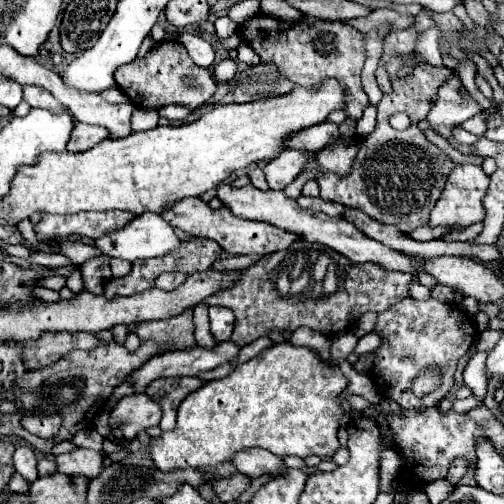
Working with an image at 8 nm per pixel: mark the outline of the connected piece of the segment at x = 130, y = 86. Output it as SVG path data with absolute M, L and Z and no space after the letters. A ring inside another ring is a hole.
M162 42L160 46L150 50L144 58L136 58L132 64L120 68L120 72L116 72L116 84L136 108L146 110L160 110L162 106L168 104L182 104L190 110L196 110L216 92L212 68L196 66L182 44L168 44L168 42ZM184 76L190 76L194 80L194 88L184 86L182 82Z

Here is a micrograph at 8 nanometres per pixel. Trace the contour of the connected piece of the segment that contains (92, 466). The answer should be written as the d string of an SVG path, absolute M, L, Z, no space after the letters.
M76 448L68 454L58 454L56 458L56 472L66 476L86 476L88 480L96 478L104 470L104 456L96 450Z

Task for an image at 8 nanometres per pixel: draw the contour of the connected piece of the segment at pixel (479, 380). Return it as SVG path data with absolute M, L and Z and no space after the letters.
M487 352L476 353L466 365L463 371L464 383L469 386L476 396L476 406L482 406L482 400L486 398L487 378L485 372L485 361Z

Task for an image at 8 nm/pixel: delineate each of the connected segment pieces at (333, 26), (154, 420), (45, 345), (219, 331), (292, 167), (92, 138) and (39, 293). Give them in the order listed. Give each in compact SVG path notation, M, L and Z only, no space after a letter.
M258 12L256 16L240 24L240 36L260 56L262 64L274 64L280 70L280 74L292 80L294 84L312 86L312 84L320 84L320 80L328 76L336 76L346 86L346 92L348 92L346 116L354 122L362 118L364 110L370 104L360 84L362 66L366 62L366 48L364 48L366 34L338 20L332 22L332 20L316 18L312 24L308 24L302 18L298 22L288 22L288 20L280 20Z
M132 394L122 398L110 414L110 426L118 428L124 438L132 440L138 432L158 426L160 406L148 398L148 394Z
M92 332L46 334L44 338L40 338L36 342L26 342L22 358L26 362L26 368L34 370L38 366L42 368L42 366L48 366L48 364L56 362L56 358L62 358L70 350L76 350L76 348L92 350L98 344L100 344L100 340Z
M210 306L210 330L216 340L228 340L234 330L234 314L222 306Z
M284 150L276 160L270 160L262 170L266 174L268 186L272 190L282 190L284 186L288 186L300 172L302 168L314 158L312 152L304 152L304 150Z
M76 122L66 150L68 152L84 152L84 150L90 150L92 146L96 146L98 142L102 142L104 138L108 138L108 132L102 126L90 126L90 124Z
M38 285L32 288L32 293L36 298L48 303L58 302L58 300L61 300L59 292Z

